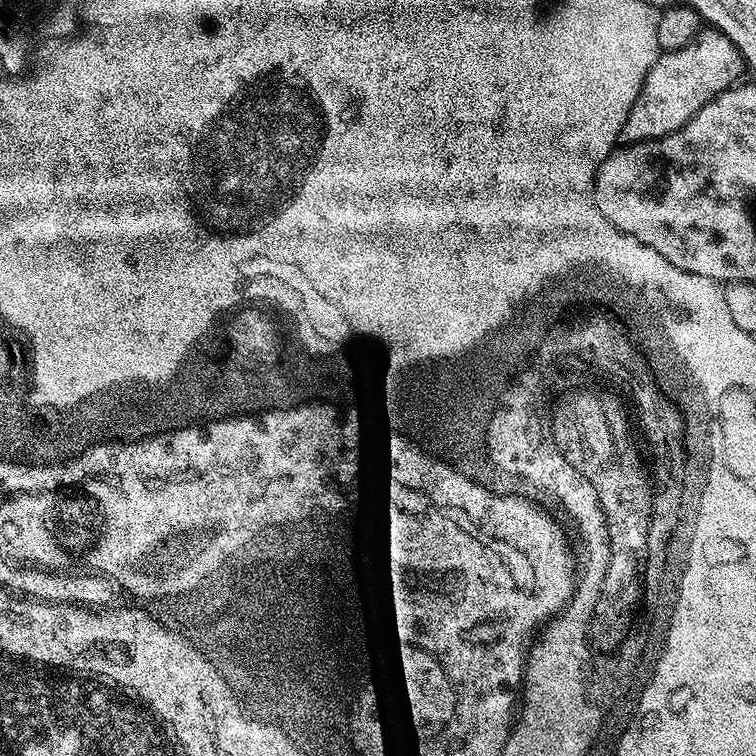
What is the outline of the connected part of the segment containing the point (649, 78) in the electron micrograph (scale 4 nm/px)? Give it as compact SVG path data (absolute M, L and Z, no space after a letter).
M711 26L700 31L691 42L682 46L682 50L661 51L642 82L642 90L626 122L622 122L619 143L660 140L678 130L691 116L698 114L698 110L702 110L702 106L713 96L733 87L743 77L740 76L743 72L746 72L746 65L734 42Z

